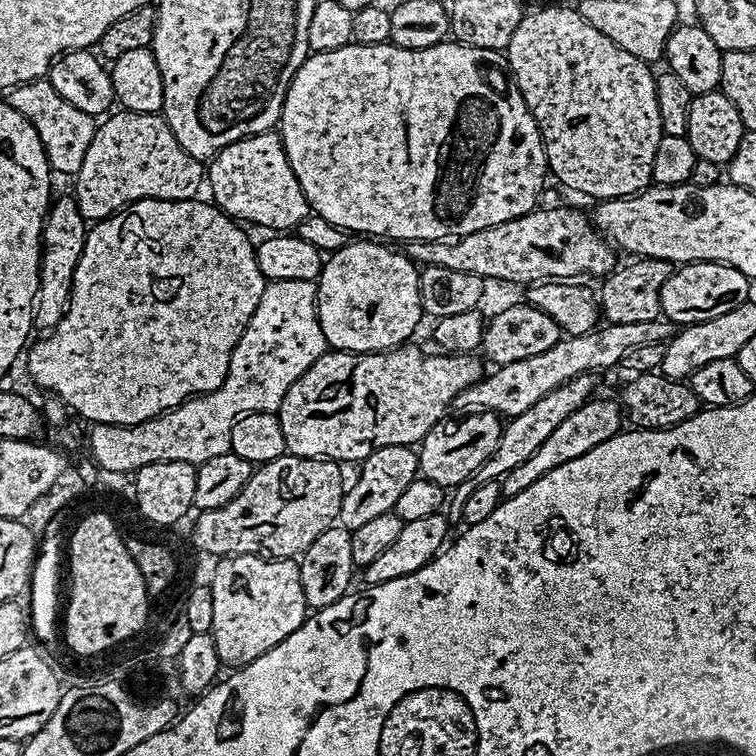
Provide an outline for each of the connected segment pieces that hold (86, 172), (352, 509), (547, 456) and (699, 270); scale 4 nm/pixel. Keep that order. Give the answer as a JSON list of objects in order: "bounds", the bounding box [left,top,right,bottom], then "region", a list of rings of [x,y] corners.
[{"bounds":[72,109,205,222],"region":[[[119,109],[97,125],[72,190],[84,220],[95,222],[136,200],[195,199],[205,178],[203,161],[182,148],[161,113]]]},{"bounds":[338,444,418,530],"region":[[[391,444],[375,448],[359,468],[356,481],[347,485],[338,517],[339,523],[349,530],[378,518],[378,514],[386,514],[395,509],[402,490],[406,490],[406,486],[410,486],[410,482],[417,479],[418,456],[409,445]]]},{"bounds":[503,398,622,497],"region":[[[592,398],[580,409],[574,410],[564,422],[559,423],[550,436],[538,447],[538,450],[530,455],[530,458],[527,458],[521,465],[515,466],[503,478],[503,495],[509,497],[514,494],[522,494],[522,490],[526,490],[526,486],[534,486],[534,482],[538,482],[538,478],[542,478],[542,474],[550,474],[550,470],[554,470],[566,462],[574,462],[574,458],[582,458],[582,454],[594,450],[594,446],[602,446],[602,442],[606,442],[620,433],[622,408],[615,399],[612,400]]]},{"bounds":[660,260,750,326],"region":[[[712,260],[682,264],[662,286],[660,310],[676,326],[710,322],[710,318],[730,314],[730,310],[749,303],[748,287],[750,287],[748,277],[728,264],[716,264]]]}]

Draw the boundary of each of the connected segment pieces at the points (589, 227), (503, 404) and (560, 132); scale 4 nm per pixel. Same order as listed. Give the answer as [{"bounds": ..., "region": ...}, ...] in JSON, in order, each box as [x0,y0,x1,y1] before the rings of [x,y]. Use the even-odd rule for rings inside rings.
[{"bounds":[406,206,618,286],"region":[[[543,206],[510,222],[457,236],[453,240],[409,240],[406,254],[420,266],[446,266],[446,270],[462,270],[489,281],[505,280],[508,284],[523,286],[564,282],[569,278],[580,278],[583,272],[603,278],[618,264],[613,245],[604,239],[589,217],[587,220],[576,208]]]},{"bounds":[455,318,673,418],"region":[[[664,318],[650,322],[605,323],[581,336],[565,335],[557,344],[550,346],[550,350],[534,354],[534,358],[522,358],[522,362],[501,364],[492,370],[496,372],[489,371],[480,383],[458,393],[455,403],[469,404],[469,409],[487,410],[504,418],[518,416],[567,380],[584,373],[599,373],[599,368],[612,368],[623,361],[626,350],[634,350],[634,346],[640,346],[644,350],[649,344],[660,346],[671,340],[673,335],[673,325]]]},{"bounds":[506,7,662,201],"region":[[[575,7],[540,8],[521,15],[518,30],[506,49],[506,64],[512,69],[518,90],[536,120],[544,139],[547,171],[568,188],[593,196],[593,201],[622,200],[645,191],[652,184],[652,167],[662,135],[656,76],[645,61],[634,58],[622,46],[610,42],[582,18]]]}]

